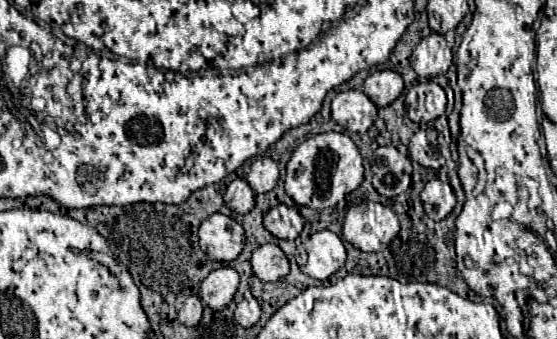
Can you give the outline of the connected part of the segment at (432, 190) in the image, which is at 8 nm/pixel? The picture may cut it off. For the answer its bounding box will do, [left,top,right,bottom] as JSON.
[421,178,455,220]

